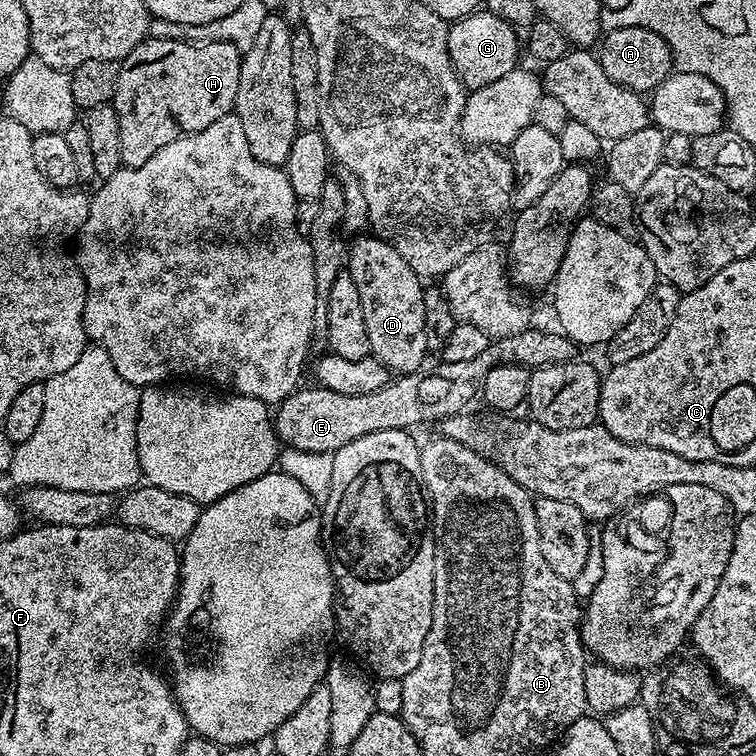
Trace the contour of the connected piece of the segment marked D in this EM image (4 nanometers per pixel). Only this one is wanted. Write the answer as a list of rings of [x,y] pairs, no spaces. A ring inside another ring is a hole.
[[[360,234],[355,238],[357,240],[351,241],[348,249],[346,274],[354,278],[358,298],[362,298],[362,314],[366,317],[372,355],[393,373],[419,373],[420,363],[429,355],[424,333],[425,285],[410,262],[406,262],[388,240],[375,234]]]

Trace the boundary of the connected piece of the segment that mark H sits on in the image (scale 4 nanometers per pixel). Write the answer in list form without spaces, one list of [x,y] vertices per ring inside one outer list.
[[[149,38],[139,44],[122,62],[118,86],[111,102],[118,114],[118,126],[122,130],[123,167],[142,166],[142,162],[146,162],[146,158],[154,158],[154,154],[158,154],[162,146],[189,132],[202,130],[210,126],[210,122],[218,122],[218,118],[229,115],[235,109],[238,98],[241,59],[241,49],[226,41],[188,43],[187,40]]]

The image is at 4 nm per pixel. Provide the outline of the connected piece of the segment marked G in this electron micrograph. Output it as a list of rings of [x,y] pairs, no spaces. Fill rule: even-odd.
[[[477,10],[470,13],[469,16],[463,16],[460,20],[455,21],[448,31],[448,50],[452,53],[452,61],[456,65],[461,77],[469,85],[479,86],[481,84],[489,84],[490,82],[498,82],[498,78],[502,78],[502,74],[510,74],[510,70],[514,70],[518,66],[516,60],[522,56],[522,40],[516,37],[517,29],[509,20],[489,10]]]

